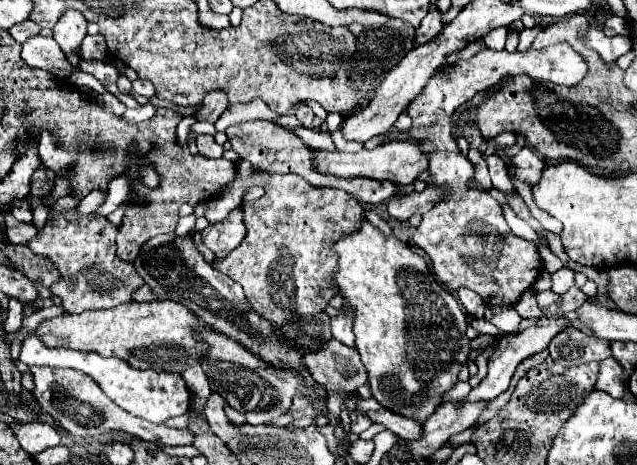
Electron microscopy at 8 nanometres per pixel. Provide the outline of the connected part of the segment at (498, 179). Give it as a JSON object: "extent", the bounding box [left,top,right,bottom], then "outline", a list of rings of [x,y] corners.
{"extent":[482,153,514,193],"outline":[[[482,153],[482,157],[488,163],[490,177],[492,177],[492,185],[496,189],[500,189],[502,193],[512,193],[514,187],[510,183],[510,177],[508,177],[508,171],[506,171],[506,165],[502,163],[502,159],[498,155],[486,155],[486,153]]]}

